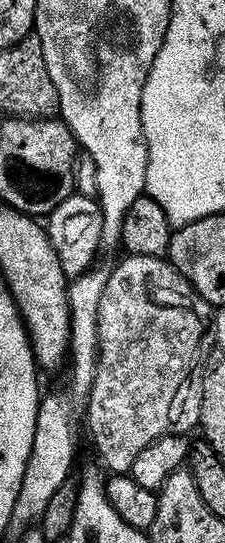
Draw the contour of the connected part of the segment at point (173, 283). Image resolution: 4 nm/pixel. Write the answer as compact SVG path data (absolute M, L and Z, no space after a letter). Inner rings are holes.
M126 255L125 260L118 262L111 268L107 278L107 286L103 290L103 298L99 298L99 318L97 319L97 329L99 330L99 346L97 347L97 369L93 385L89 391L89 398L83 413L84 423L89 423L89 436L93 439L93 448L97 451L97 456L110 469L113 474L125 474L130 471L135 462L135 457L142 452L146 446L151 446L164 436L180 436L189 434L198 427L201 418L201 369L203 367L203 355L201 356L201 343L207 340L207 320L201 317L203 301L200 296L194 294L193 288L179 274L179 270L169 263L168 259L160 256L131 256Z

